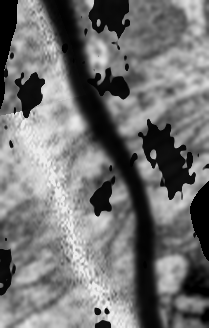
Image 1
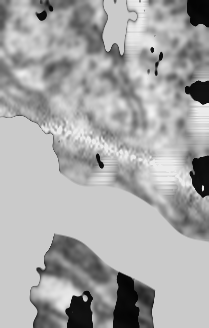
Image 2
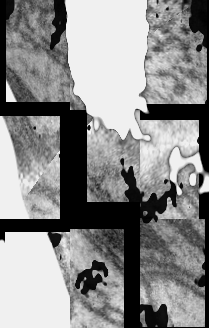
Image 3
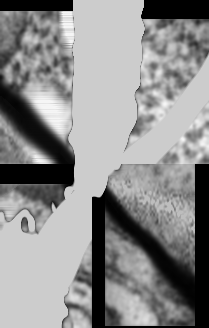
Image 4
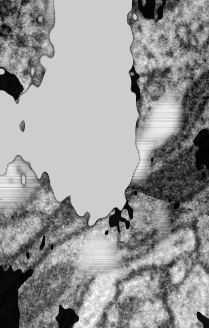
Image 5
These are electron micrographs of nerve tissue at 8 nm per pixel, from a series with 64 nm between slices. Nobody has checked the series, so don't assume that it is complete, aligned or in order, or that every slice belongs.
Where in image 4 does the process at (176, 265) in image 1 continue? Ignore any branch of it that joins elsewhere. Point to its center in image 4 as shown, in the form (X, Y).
(133, 316)

